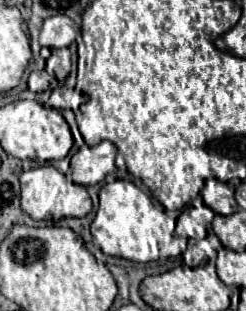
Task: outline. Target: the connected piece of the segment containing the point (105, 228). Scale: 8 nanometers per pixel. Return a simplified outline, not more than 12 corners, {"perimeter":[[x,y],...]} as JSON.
{"perimeter":[[141,188],[99,192],[93,244],[151,262],[181,255],[176,220]]}

